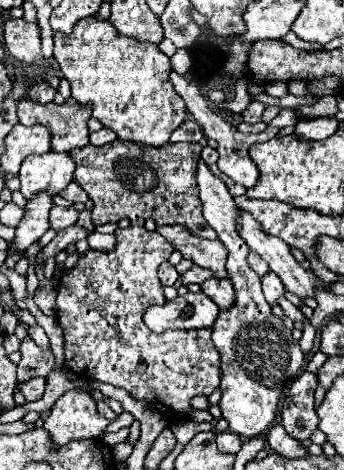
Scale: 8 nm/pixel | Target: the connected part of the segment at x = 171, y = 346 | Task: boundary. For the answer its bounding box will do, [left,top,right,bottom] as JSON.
[57,226,221,422]

